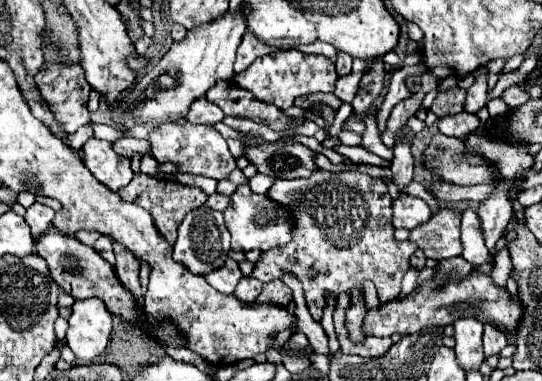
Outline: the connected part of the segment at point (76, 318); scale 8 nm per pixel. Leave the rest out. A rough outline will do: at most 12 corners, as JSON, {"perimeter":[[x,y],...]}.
{"perimeter":[[100,299],[72,305],[66,343],[78,359],[100,357],[112,315]]}

